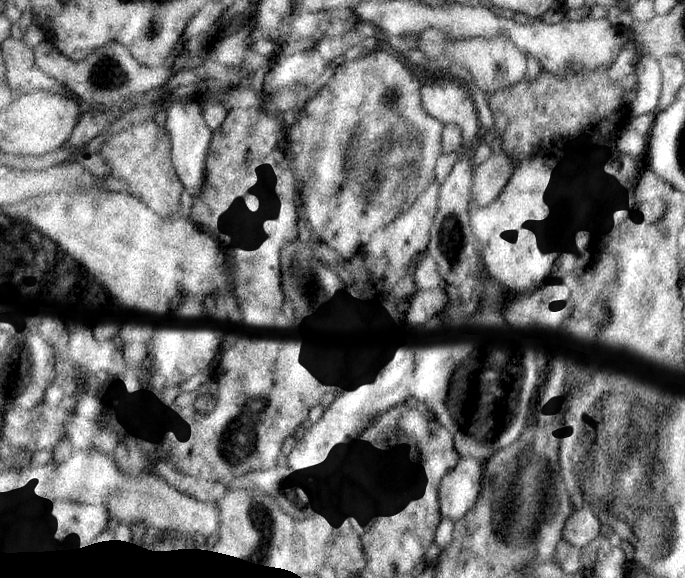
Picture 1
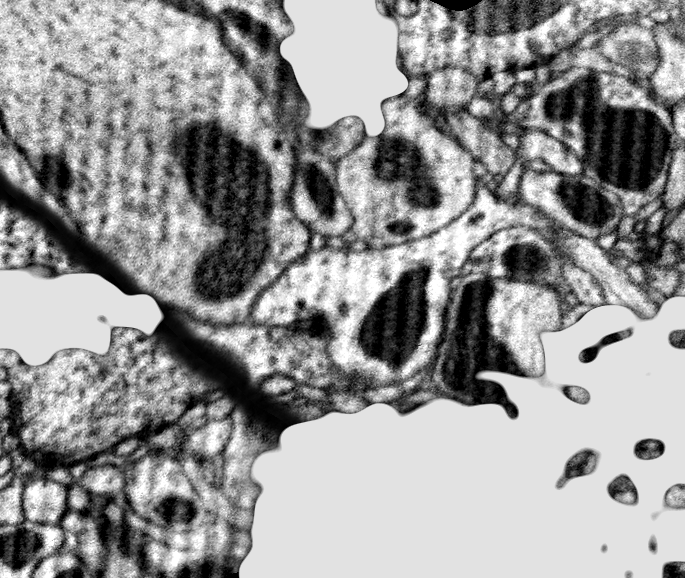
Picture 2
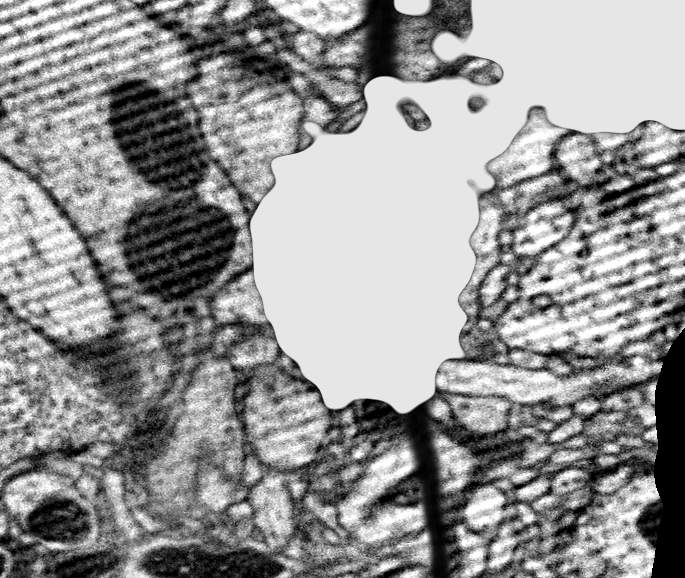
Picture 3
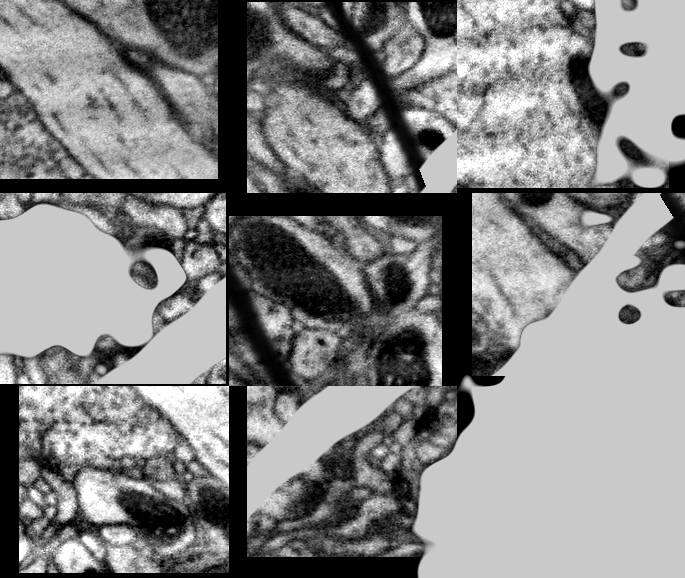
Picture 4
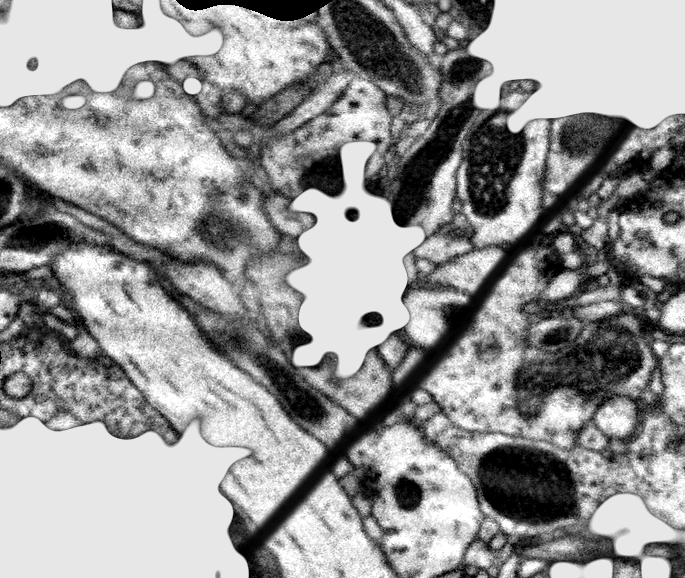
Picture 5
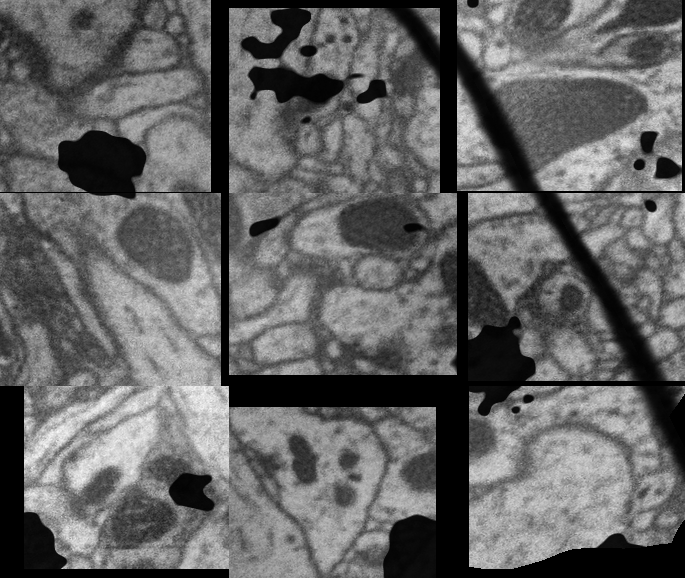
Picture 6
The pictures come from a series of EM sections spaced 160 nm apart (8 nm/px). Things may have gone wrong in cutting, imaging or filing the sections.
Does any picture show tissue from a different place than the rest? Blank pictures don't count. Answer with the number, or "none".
1

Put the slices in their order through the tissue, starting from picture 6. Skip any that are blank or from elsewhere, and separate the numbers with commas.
6, 5, 4, 3, 2

